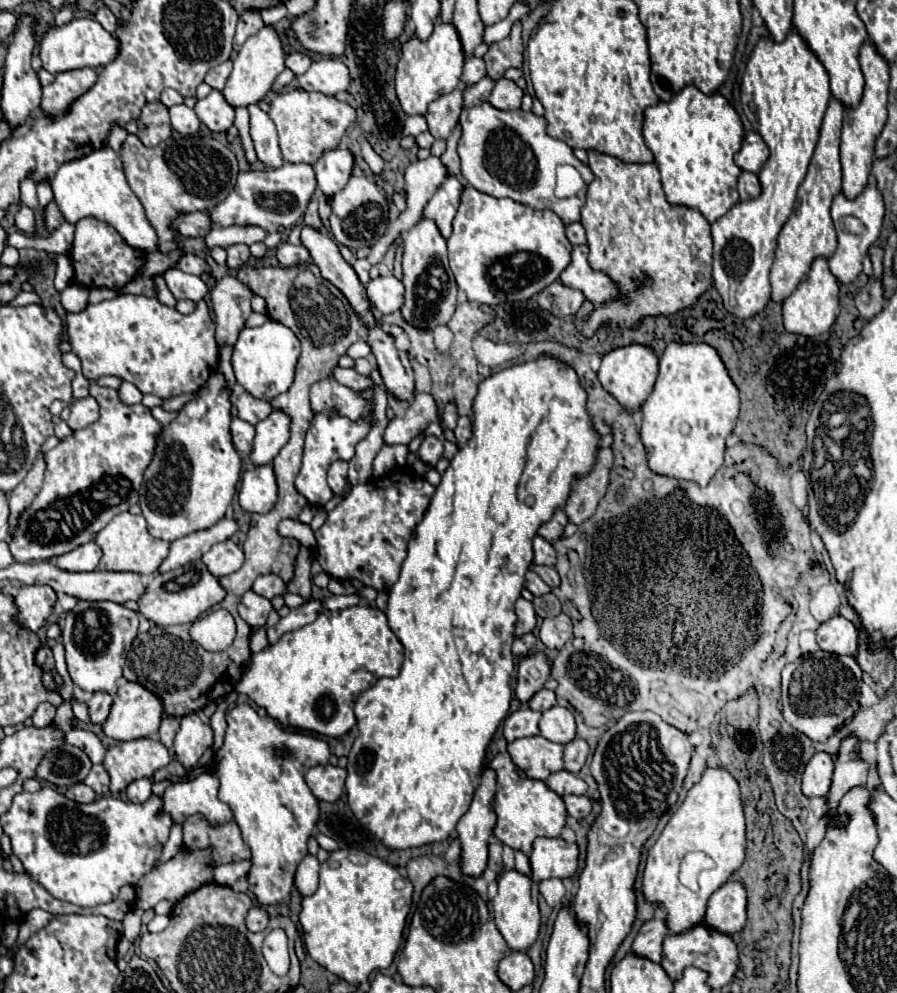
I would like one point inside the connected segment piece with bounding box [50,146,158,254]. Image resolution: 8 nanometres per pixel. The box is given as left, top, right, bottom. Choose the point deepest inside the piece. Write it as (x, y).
(97, 183)

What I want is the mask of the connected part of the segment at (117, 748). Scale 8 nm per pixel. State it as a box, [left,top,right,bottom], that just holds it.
[104,738,172,794]

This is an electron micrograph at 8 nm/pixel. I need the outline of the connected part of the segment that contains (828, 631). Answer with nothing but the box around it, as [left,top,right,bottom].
[816,616,858,654]

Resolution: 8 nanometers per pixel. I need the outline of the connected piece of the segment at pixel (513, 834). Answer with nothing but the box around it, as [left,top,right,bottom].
[488,752,566,854]

